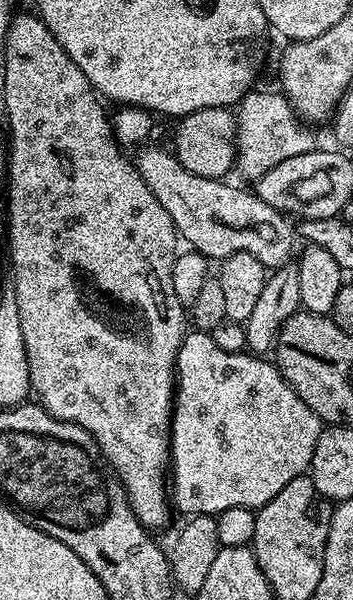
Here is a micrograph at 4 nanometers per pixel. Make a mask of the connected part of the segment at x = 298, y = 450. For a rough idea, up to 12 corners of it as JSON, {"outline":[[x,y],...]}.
{"outline":[[193,329],[177,354],[171,503],[267,505],[321,419],[276,362]]}

